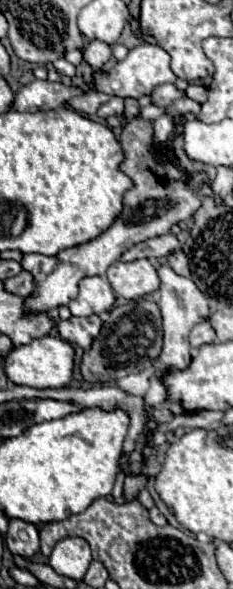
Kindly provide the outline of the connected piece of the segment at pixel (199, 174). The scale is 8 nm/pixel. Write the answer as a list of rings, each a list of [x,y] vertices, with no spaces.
[[[125,99],[125,119],[127,125],[121,133],[121,147],[125,151],[125,163],[121,165],[121,171],[131,177],[133,189],[125,193],[125,209],[115,219],[115,223],[101,233],[97,239],[65,249],[59,255],[45,257],[45,255],[23,255],[21,267],[31,271],[37,281],[37,291],[27,297],[25,307],[31,311],[51,311],[55,307],[67,305],[71,299],[77,297],[79,281],[89,275],[101,275],[105,277],[105,271],[123,251],[133,247],[135,243],[141,243],[151,237],[167,235],[179,221],[193,221],[195,211],[201,205],[201,187],[209,185],[209,177],[205,171],[185,171],[179,167],[173,159],[159,161],[155,155],[167,155],[167,149],[155,149],[153,141],[153,123],[143,119],[139,115],[141,107],[137,99]]]

